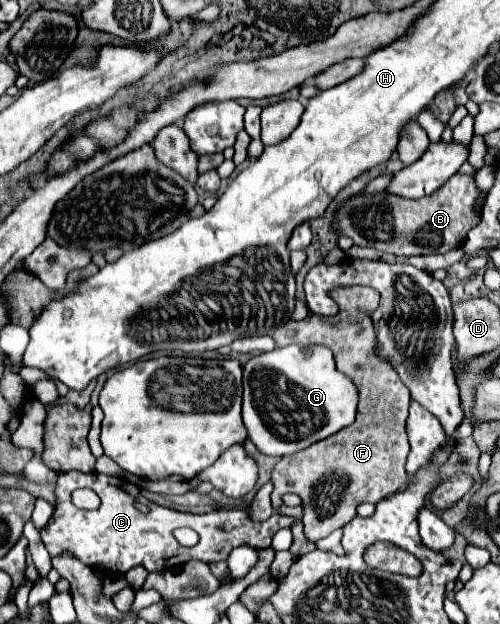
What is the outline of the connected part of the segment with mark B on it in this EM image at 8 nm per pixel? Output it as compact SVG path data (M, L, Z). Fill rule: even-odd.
M455 174L431 196L417 200L401 200L401 196L389 196L377 192L371 196L351 196L337 212L335 228L339 234L349 236L355 246L369 246L383 252L421 256L421 254L445 254L463 246L469 228L477 226L479 214L473 206L481 194L477 192L473 176Z

